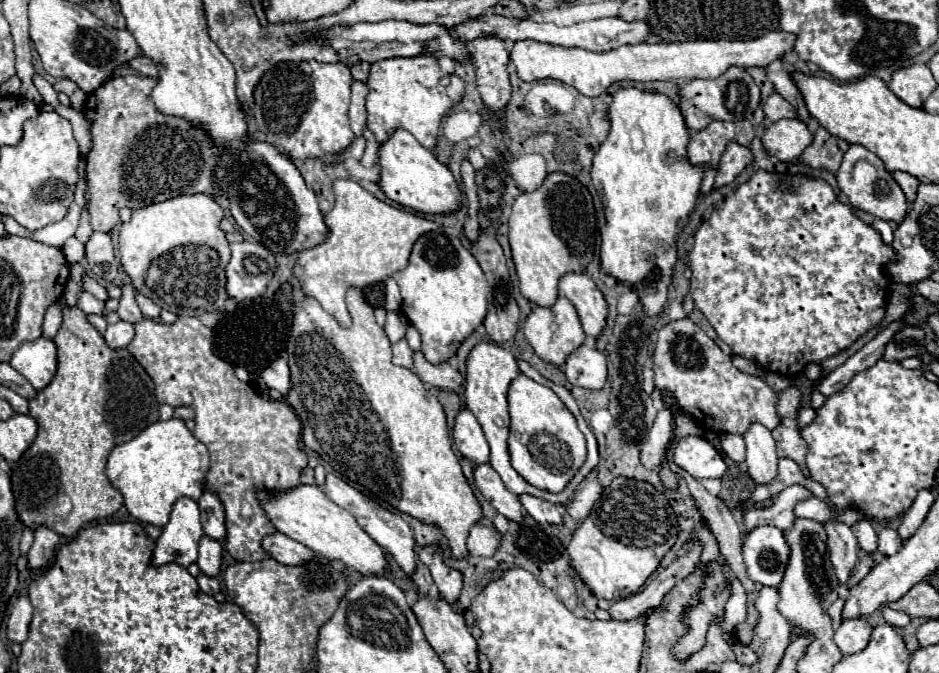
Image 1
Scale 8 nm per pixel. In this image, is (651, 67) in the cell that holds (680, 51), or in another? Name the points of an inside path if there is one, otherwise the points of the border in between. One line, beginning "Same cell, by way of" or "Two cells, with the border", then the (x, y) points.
Same cell, by way of (669, 65)

